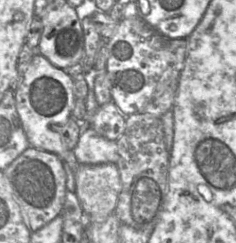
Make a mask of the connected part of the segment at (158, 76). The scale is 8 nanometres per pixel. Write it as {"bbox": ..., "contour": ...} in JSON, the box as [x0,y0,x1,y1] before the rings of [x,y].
{"bbox":[106,17,188,116],"contour":[[[140,17],[120,20],[107,44],[106,72],[111,82],[111,97],[125,116],[140,113],[157,86],[168,79],[180,79],[182,75],[188,39],[168,38]]]}

